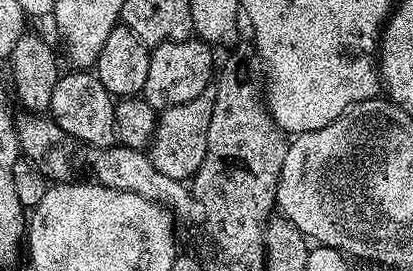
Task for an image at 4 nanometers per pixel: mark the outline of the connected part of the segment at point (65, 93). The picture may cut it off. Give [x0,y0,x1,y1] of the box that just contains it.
[48,68,116,148]

